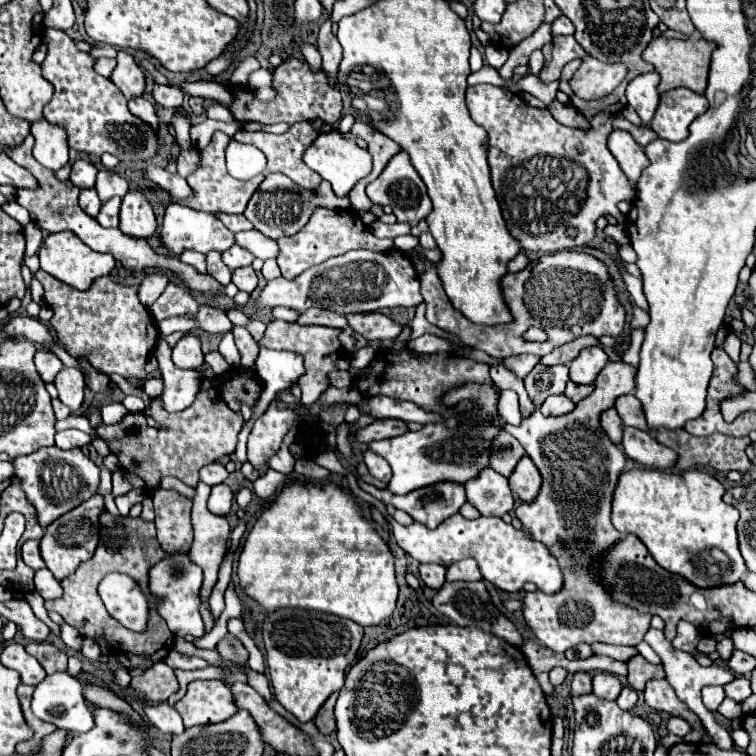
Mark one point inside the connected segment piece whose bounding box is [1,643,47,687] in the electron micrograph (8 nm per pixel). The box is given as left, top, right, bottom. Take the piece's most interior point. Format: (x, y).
(14, 656)

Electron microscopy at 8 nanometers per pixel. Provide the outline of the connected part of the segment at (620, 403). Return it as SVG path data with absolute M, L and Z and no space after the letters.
M623 395L615 401L615 409L623 421L623 425L629 427L637 427L637 429L647 429L647 423L643 419L643 411L641 411L641 403L633 397L633 395Z

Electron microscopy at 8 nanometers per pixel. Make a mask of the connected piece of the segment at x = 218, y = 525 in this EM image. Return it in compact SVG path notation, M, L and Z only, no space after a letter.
M201 483L197 485L197 495L193 499L193 513L191 513L191 523L193 523L193 545L189 549L191 559L203 569L203 587L201 587L201 599L207 603L209 593L213 585L217 583L217 571L223 561L223 557L215 557L215 553L223 555L227 549L227 539L231 535L231 527L225 517L215 517L213 513L207 511L207 500L211 492L211 487Z

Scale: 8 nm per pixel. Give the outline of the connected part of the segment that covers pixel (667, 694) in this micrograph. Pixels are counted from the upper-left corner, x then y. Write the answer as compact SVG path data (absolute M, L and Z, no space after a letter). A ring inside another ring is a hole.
M651 679L651 683L647 683L645 687L645 703L651 705L653 709L657 711L667 711L671 715L677 715L677 717L683 717L687 719L691 725L693 725L693 733L685 737L685 741L701 741L701 721L699 717L689 711L687 707L683 707L683 703L679 703L675 691L671 689L671 685L665 681L665 679Z

